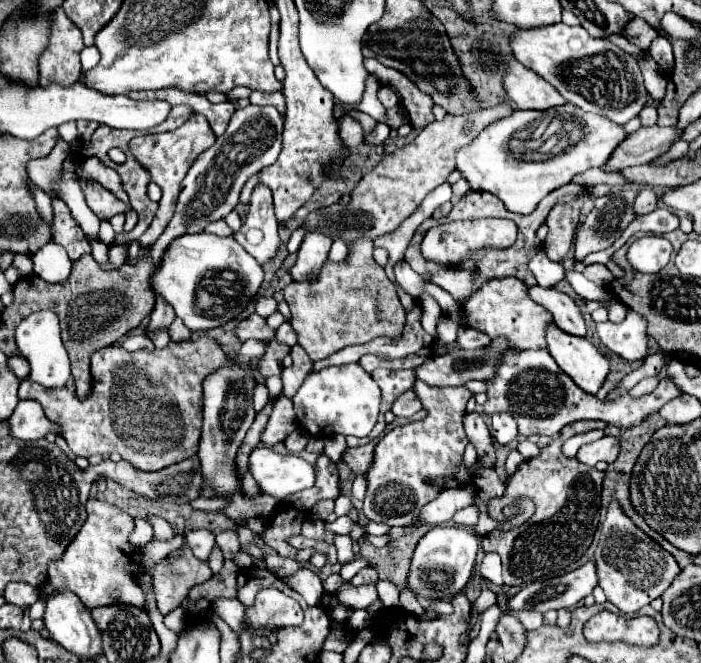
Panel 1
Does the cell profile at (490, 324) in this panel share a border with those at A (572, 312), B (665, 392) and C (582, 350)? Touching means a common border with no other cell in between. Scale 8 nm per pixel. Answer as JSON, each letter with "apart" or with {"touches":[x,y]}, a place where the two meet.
{"A":{"touches":[538,304]},"B":{"touches":[528,348]},"C":{"touches":[544,333]}}

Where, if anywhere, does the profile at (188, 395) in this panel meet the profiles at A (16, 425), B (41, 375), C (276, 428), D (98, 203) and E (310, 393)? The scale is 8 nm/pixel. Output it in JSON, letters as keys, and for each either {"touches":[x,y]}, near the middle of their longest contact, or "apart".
{"A":{"touches":[44,412]},"B":{"touches":[42,385]},"C":"apart","D":"apart","E":"apart"}

